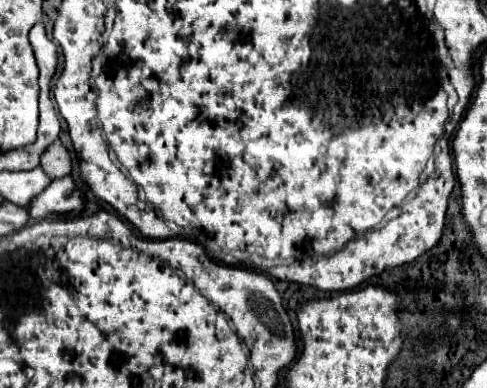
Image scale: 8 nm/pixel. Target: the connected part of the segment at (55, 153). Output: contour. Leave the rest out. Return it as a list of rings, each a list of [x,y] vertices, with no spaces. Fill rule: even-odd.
[[[60,140],[52,142],[52,146],[48,146],[48,150],[40,156],[40,168],[42,168],[52,180],[70,174],[70,170],[72,170],[70,154],[64,150],[64,146],[62,146]]]

